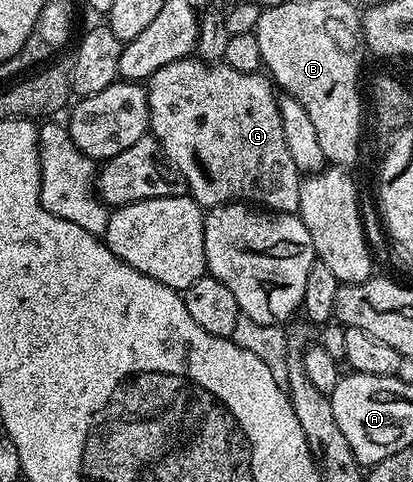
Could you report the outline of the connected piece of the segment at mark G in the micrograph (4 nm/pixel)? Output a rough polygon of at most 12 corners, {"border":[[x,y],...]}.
{"border":[[189,55],[146,88],[151,136],[202,207],[299,214],[263,72]]}

